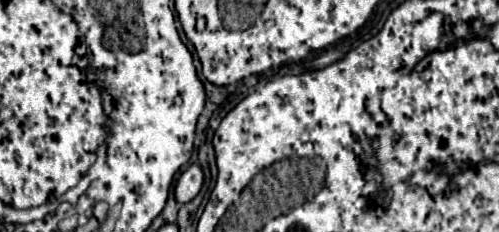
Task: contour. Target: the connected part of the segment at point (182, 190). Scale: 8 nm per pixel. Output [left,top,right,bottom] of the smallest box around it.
[175,164,203,202]

